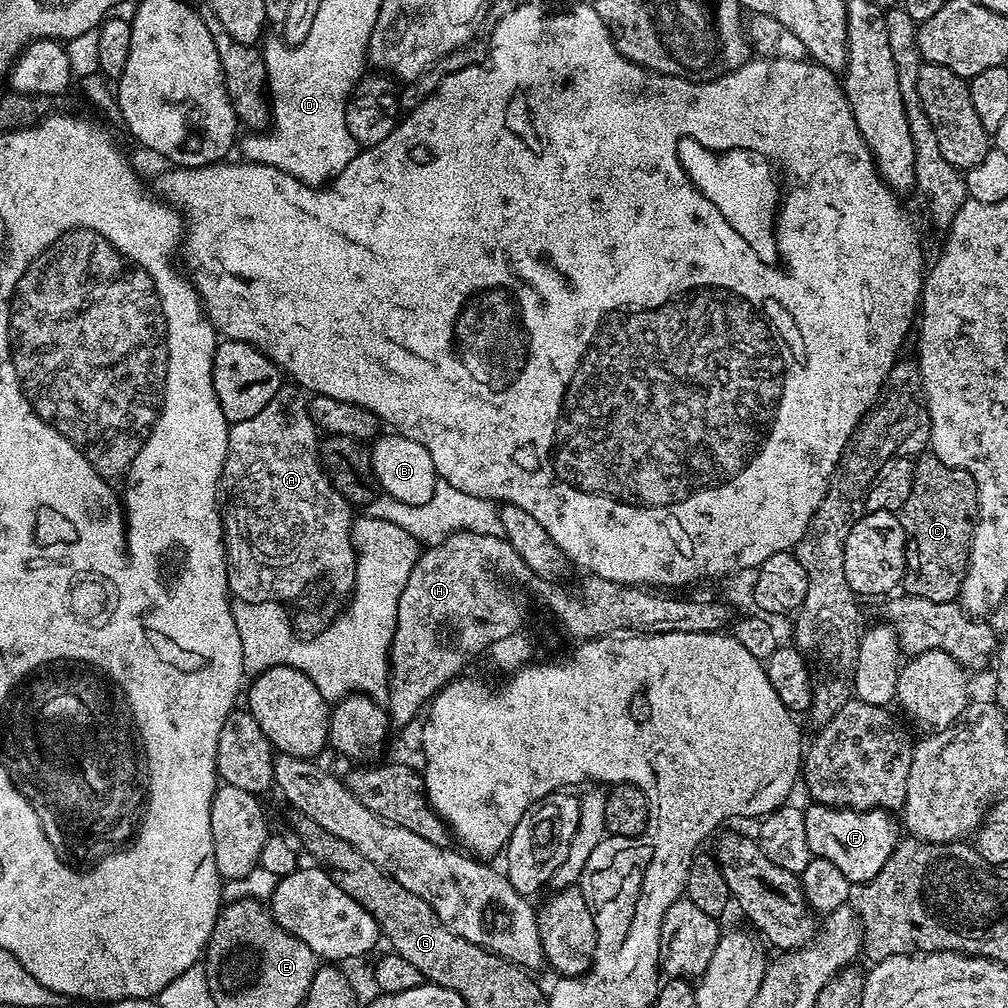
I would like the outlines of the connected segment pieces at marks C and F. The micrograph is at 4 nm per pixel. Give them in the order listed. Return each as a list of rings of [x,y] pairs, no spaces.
[[[924,454],[915,461],[914,486],[910,498],[898,515],[904,527],[904,579],[902,588],[907,595],[926,598],[930,602],[953,603],[959,597],[960,587],[966,578],[968,559],[972,549],[972,531],[976,525],[976,510],[980,503],[976,497],[976,483],[965,468],[946,466],[937,456]]]
[[[809,803],[803,809],[806,822],[806,842],[813,857],[834,862],[851,885],[864,884],[882,866],[898,843],[896,824],[883,808],[857,810],[855,808],[833,808],[830,804]]]

